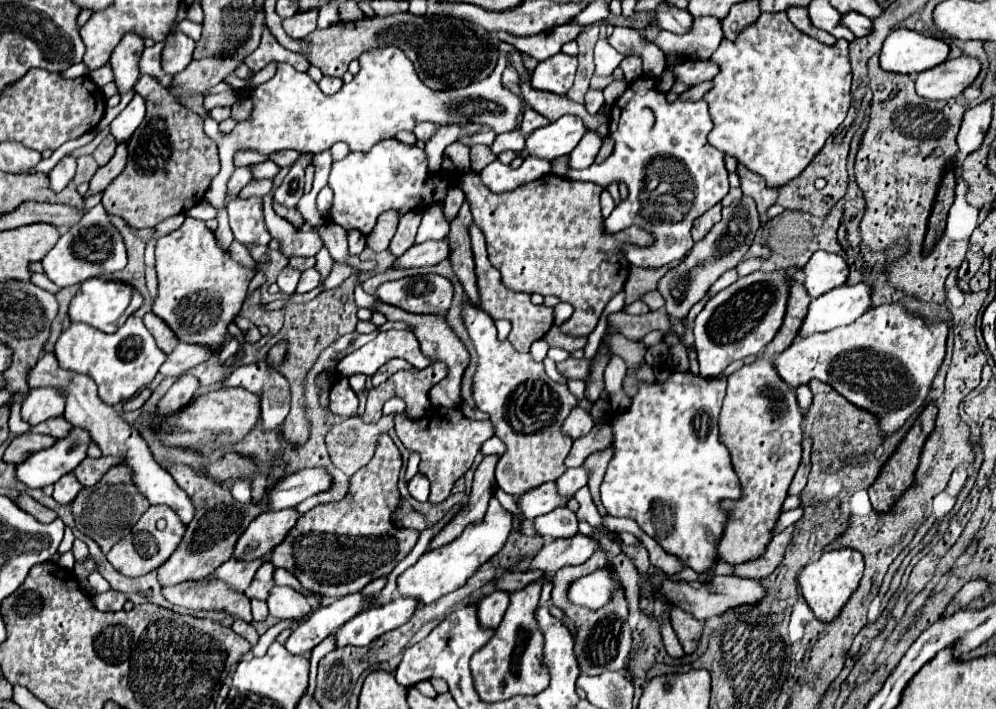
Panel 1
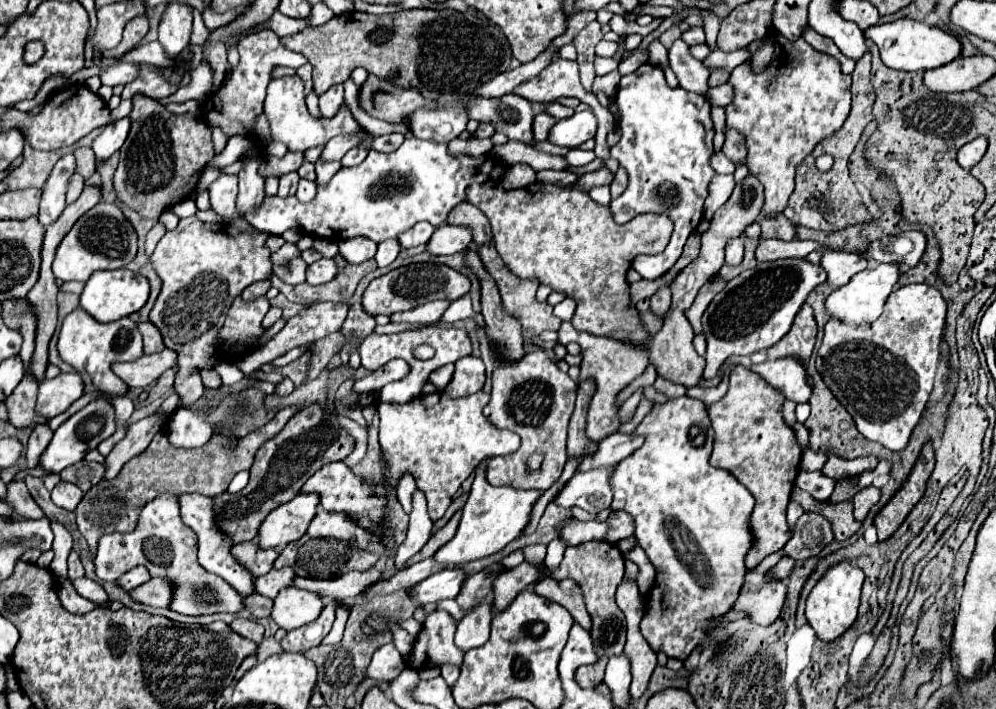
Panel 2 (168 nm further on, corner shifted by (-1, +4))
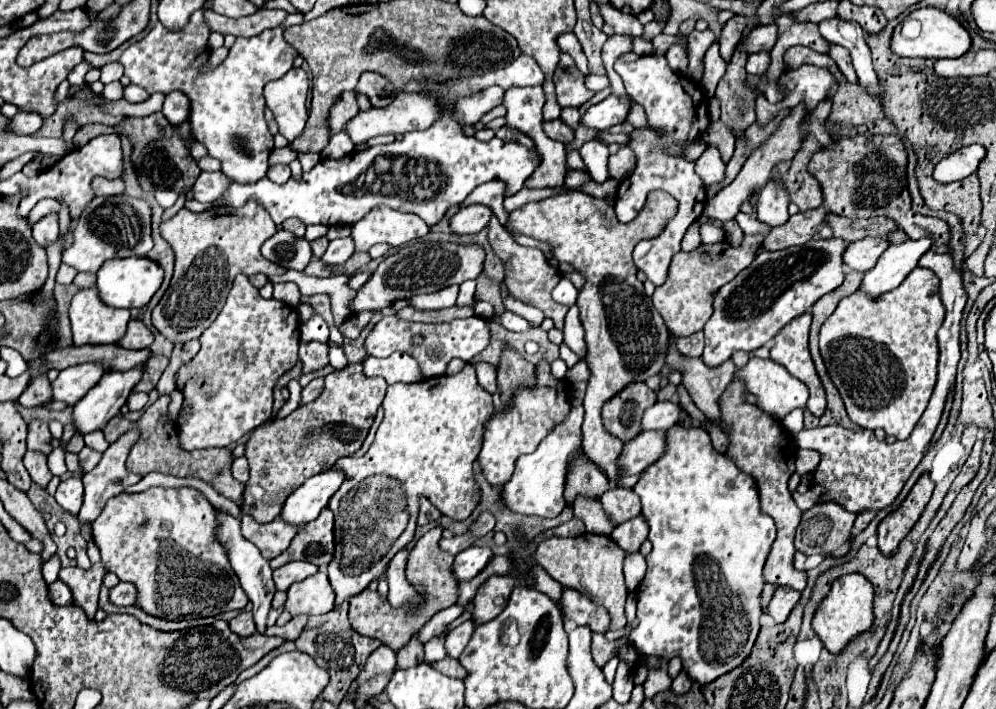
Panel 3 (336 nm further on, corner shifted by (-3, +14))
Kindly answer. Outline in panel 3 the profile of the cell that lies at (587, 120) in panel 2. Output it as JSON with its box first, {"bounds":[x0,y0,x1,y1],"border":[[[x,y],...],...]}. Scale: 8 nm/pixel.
{"bounds":[582,96,630,130],"border":[[[608,96],[604,102],[592,106],[584,116],[582,122],[588,128],[596,130],[608,130],[616,124],[622,124],[630,112],[630,102],[618,96]]]}

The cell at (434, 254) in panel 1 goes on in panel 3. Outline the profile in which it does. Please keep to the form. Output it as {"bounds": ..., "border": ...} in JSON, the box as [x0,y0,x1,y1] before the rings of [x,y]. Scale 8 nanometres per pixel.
{"bounds":[452,204,492,234],"border":[[[472,204],[468,208],[458,210],[452,216],[452,230],[456,234],[474,234],[480,232],[484,226],[488,226],[492,216],[492,208],[484,204]]]}

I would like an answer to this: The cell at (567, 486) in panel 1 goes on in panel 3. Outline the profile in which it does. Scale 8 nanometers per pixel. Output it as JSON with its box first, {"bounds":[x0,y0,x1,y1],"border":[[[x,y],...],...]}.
{"bounds":[642,400,680,430],"border":[[[666,400],[666,402],[656,402],[654,406],[650,406],[644,412],[644,420],[642,420],[642,428],[644,430],[668,430],[670,426],[674,426],[680,420],[680,402],[676,400]]]}

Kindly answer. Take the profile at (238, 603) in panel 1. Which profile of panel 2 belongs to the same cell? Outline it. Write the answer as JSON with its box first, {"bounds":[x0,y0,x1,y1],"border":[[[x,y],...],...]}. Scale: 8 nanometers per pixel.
{"bounds":[130,578,172,608],"border":[[[152,578],[150,582],[134,588],[130,594],[142,604],[168,608],[168,602],[172,602],[172,582],[168,582],[168,578]]]}

